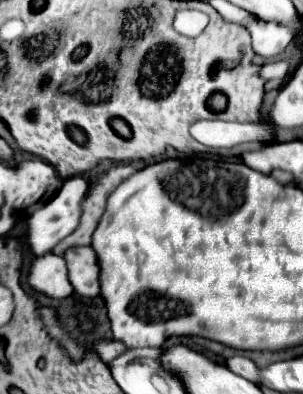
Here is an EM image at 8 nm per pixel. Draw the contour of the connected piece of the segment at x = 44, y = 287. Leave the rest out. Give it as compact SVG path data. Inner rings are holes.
M56 254L38 256L30 264L26 282L34 292L50 298L68 298L72 294L72 286L66 278L66 262Z

